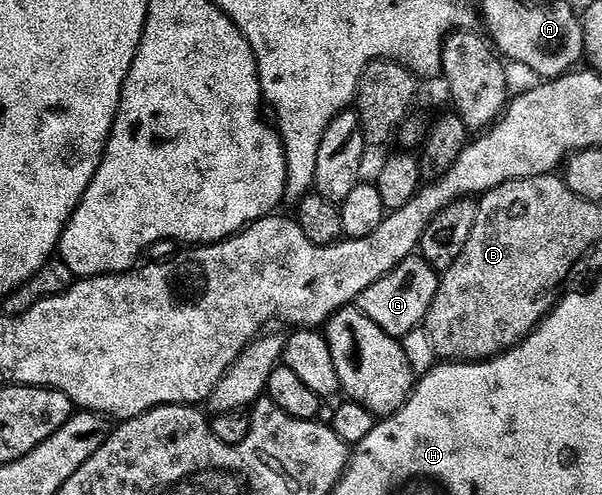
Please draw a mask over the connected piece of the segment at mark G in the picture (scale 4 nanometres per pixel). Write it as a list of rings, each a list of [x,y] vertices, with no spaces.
[[[414,256],[403,260],[387,276],[375,280],[356,300],[356,307],[362,310],[383,332],[392,338],[403,340],[424,323],[427,312],[437,295],[438,271],[434,270],[424,258]]]

